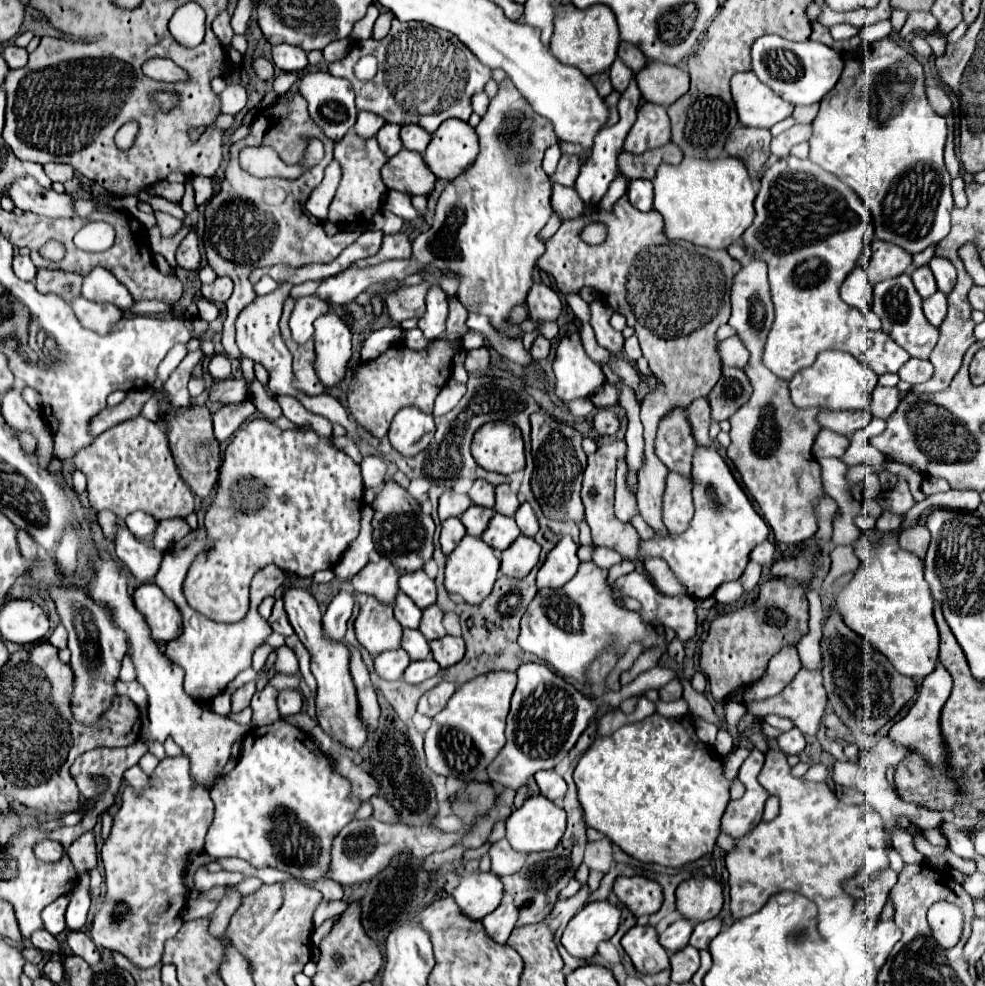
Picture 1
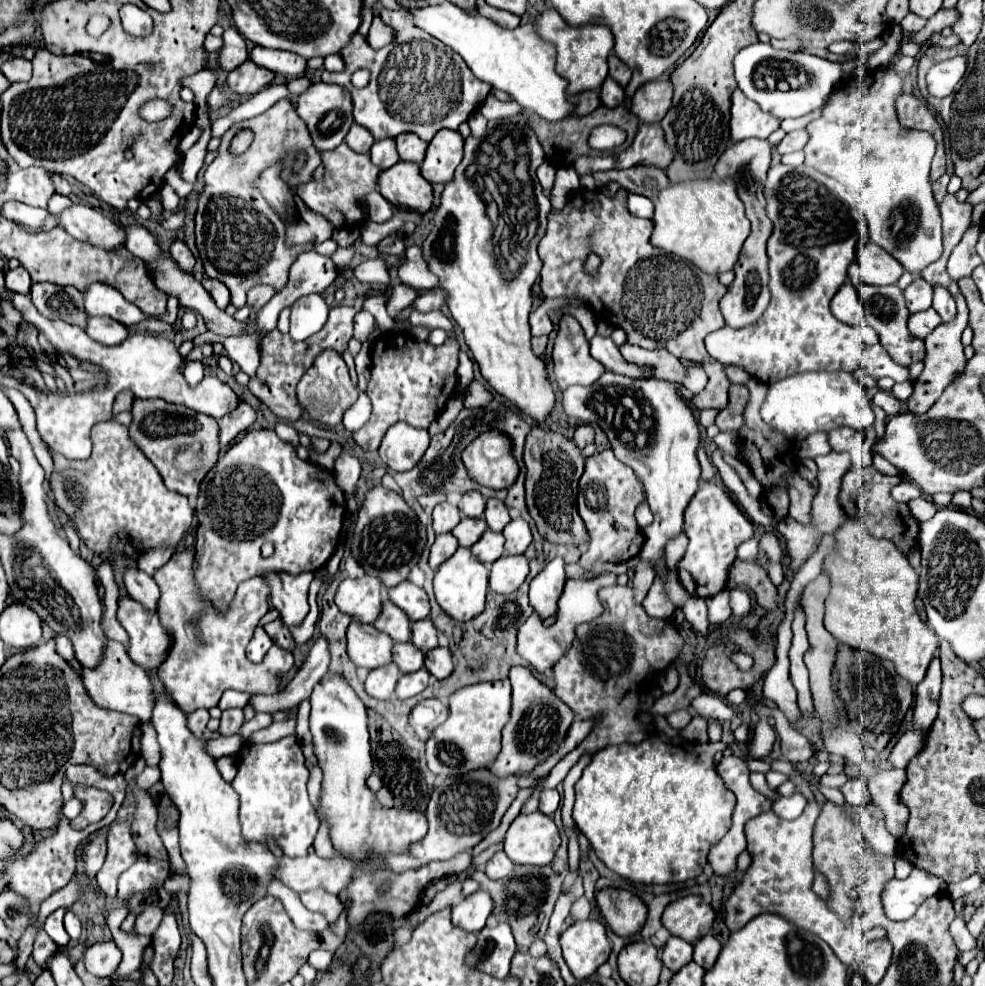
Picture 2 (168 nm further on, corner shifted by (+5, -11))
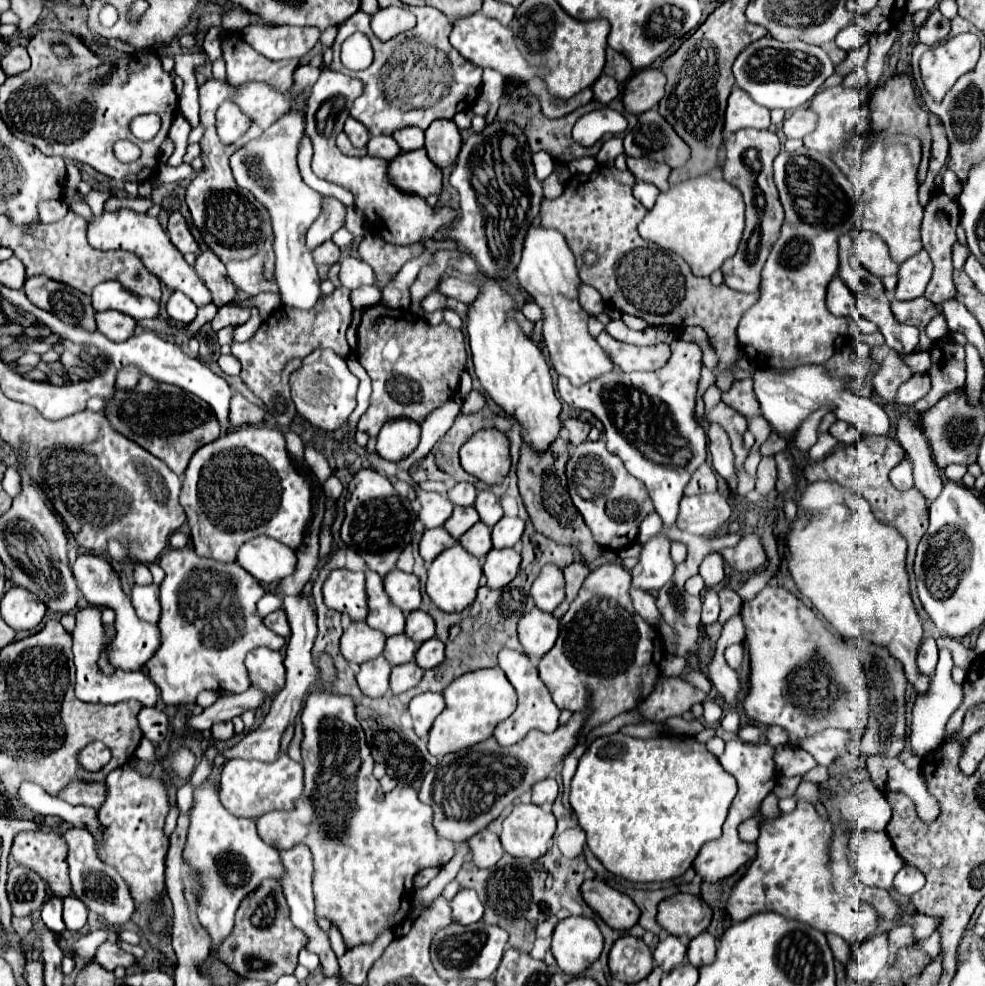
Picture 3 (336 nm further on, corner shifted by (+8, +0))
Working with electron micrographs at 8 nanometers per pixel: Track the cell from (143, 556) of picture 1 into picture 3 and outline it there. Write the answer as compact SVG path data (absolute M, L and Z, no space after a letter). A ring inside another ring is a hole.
M134 585L132 587L132 605L136 615L148 623L158 623L160 619L160 601L158 601L158 585Z

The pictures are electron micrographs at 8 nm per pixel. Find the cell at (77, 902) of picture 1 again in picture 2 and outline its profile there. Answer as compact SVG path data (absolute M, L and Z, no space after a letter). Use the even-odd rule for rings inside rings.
M67 910L67 914L65 914L65 930L71 936L71 940L77 940L81 936L81 932L83 932L81 920L71 910Z

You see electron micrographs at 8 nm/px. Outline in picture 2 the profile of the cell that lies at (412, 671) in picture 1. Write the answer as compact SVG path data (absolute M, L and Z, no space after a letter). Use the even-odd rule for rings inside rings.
M421 668L419 672L401 676L397 682L395 694L399 700L405 700L405 698L411 698L411 696L423 692L427 688L427 684L429 684L429 672L425 668Z

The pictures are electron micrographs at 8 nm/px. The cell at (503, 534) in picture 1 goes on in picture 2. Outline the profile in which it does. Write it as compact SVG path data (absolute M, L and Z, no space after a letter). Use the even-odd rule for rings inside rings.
M485 530L477 544L471 546L471 554L477 556L483 564L493 564L497 558L503 556L503 534Z

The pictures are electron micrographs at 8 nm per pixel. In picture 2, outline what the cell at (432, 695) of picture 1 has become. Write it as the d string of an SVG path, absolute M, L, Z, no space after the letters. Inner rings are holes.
M429 698L429 700L421 700L409 714L409 724L413 726L415 734L425 742L431 732L443 724L447 720L449 708L443 700L437 698Z

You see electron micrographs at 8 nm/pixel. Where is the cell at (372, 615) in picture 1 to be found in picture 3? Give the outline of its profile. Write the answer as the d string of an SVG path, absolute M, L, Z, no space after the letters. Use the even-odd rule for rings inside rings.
M352 621L340 639L340 649L346 661L364 663L376 659L386 645L386 635L368 627L366 621Z

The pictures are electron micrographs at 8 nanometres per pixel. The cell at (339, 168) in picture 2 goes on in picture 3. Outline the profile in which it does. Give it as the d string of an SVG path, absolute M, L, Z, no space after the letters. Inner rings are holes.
M340 133L340 135L338 135L336 145L338 145L338 149L340 149L342 153L346 153L346 155L350 155L350 157L356 157L356 153L360 153L360 149L356 149L344 133Z

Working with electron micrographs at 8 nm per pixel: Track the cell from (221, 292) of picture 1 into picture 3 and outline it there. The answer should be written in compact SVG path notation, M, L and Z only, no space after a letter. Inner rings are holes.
M210 249L198 255L194 269L202 277L202 281L208 285L208 289L212 291L214 305L218 305L218 307L228 305L236 297L236 289L234 289L232 281L226 277L224 263Z

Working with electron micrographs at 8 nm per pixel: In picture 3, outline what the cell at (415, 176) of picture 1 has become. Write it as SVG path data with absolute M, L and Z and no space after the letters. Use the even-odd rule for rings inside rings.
M416 149L394 157L388 163L388 179L392 179L396 189L420 197L440 195L442 187L442 171L432 165L426 149Z

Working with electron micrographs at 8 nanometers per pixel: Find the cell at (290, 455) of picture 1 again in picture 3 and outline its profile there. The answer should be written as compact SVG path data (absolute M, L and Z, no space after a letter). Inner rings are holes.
M244 425L198 449L184 473L180 493L194 551L224 563L234 563L240 545L258 535L298 549L314 517L314 501L316 489L286 451L282 431L258 425Z

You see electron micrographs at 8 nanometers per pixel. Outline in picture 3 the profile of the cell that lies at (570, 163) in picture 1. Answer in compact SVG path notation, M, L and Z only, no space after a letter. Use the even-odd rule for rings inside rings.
M544 151L534 153L534 155L532 155L532 163L534 163L536 177L538 177L540 181L546 179L546 177L552 173L552 169L554 169L554 161L552 161L552 157L550 157L548 153L544 153Z

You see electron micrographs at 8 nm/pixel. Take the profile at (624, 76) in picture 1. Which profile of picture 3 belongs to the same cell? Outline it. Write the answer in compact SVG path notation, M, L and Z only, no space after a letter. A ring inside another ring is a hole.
M600 75L600 77L596 79L596 83L592 85L592 91L594 91L594 99L606 105L606 103L610 103L614 97L618 97L620 85L618 85L618 81L616 81L614 77L610 77L610 75Z

